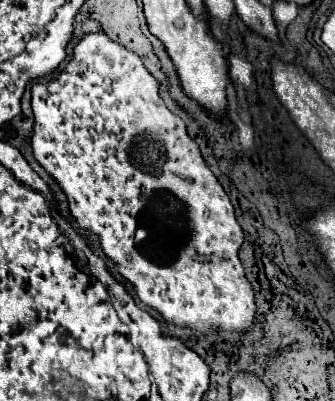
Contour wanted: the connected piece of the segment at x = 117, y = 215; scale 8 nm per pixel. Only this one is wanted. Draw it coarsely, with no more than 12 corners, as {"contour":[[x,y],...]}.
{"contour":[[85,34],[35,160],[165,324],[247,332],[229,196],[141,58]]}

